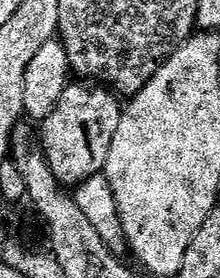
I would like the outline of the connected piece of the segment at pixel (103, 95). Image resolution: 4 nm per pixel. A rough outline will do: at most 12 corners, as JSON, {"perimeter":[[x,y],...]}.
{"perimeter":[[73,82],[38,134],[61,185],[103,172],[121,100]]}

